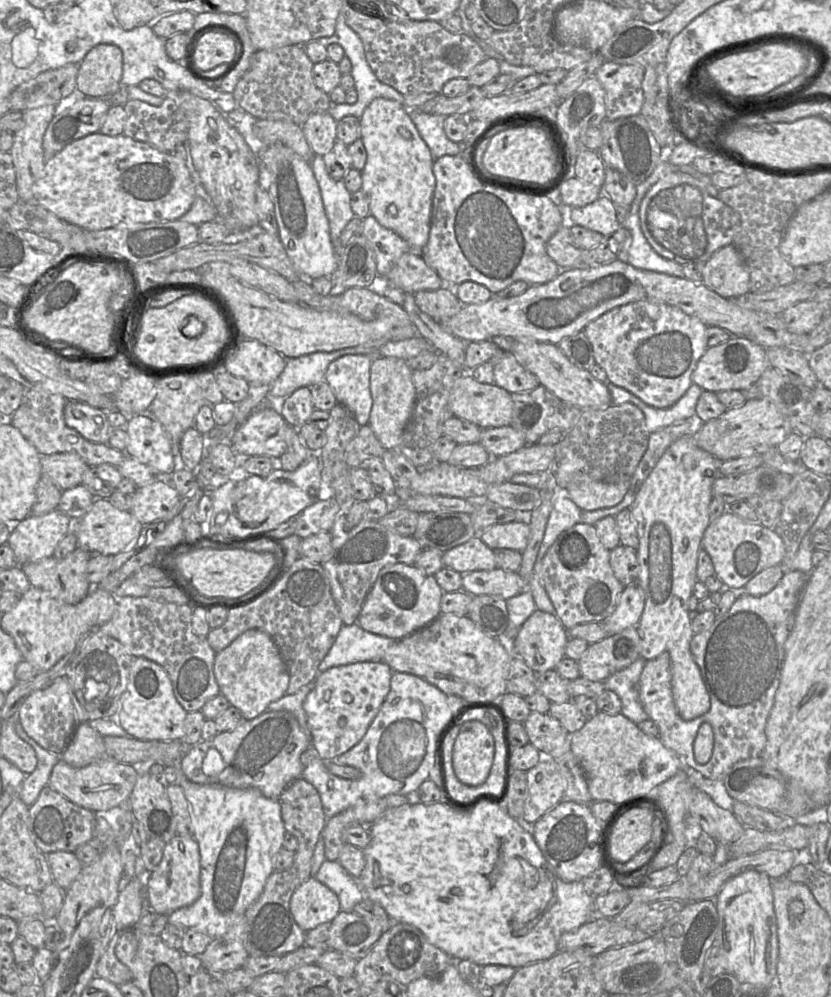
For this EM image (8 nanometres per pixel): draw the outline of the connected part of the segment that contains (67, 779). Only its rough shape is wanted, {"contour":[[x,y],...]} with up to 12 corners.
{"contour":[[60,759],[48,786],[94,813],[128,801],[139,777],[130,764],[83,768]]}

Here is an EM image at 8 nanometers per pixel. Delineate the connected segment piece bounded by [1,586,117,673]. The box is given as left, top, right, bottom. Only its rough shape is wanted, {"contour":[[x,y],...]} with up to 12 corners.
{"contour":[[31,586],[1,628],[42,673],[108,622],[114,594],[69,605]]}

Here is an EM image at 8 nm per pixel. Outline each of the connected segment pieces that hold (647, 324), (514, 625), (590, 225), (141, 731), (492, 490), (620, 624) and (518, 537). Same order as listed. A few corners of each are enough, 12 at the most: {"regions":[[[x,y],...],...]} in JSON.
{"regions":[[[640,300],[583,331],[607,382],[668,408],[692,384],[706,328]],[[530,591],[507,599],[508,626],[496,639],[513,654],[520,627],[537,608]],[[606,195],[572,208],[575,225],[608,237],[620,228]],[[134,657],[120,726],[180,740],[187,714],[163,667]],[[509,481],[490,486],[491,503],[532,512],[541,502],[537,488]],[[626,586],[614,612],[602,622],[609,636],[636,626],[645,596]],[[509,522],[476,534],[490,549],[522,552],[529,525]]]}

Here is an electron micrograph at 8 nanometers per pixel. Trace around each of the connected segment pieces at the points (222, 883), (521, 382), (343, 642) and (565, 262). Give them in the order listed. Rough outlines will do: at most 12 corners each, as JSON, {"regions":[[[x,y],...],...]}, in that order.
{"regions":[[[176,781],[201,895],[168,924],[212,939],[262,894],[286,834],[256,789]],[[514,354],[494,360],[494,384],[509,393],[540,385]],[[343,625],[318,670],[382,661],[395,640]],[[564,225],[546,243],[560,269],[574,268],[583,250]]]}

